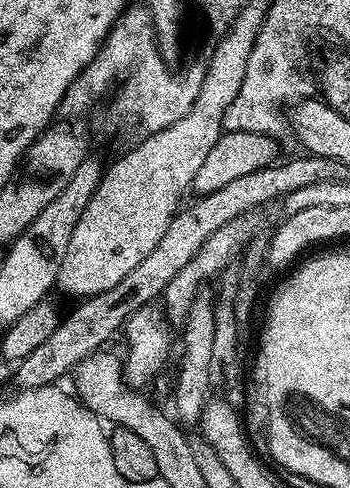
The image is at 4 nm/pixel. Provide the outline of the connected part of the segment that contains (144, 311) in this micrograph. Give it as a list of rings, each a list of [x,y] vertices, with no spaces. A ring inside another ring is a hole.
[[[254,214],[238,215],[233,221],[221,225],[205,245],[185,265],[185,269],[173,277],[173,281],[165,286],[161,296],[163,311],[159,305],[148,305],[133,312],[126,321],[125,332],[127,331],[127,360],[122,360],[123,377],[127,380],[127,386],[136,389],[146,388],[146,383],[158,373],[171,351],[171,323],[175,329],[182,328],[183,320],[186,319],[189,309],[193,305],[195,296],[199,294],[206,279],[218,276],[232,266],[233,260],[244,250],[248,243],[256,238]],[[167,314],[167,315],[166,315]],[[168,319],[168,320],[167,320]],[[171,322],[171,323],[170,323]]]

